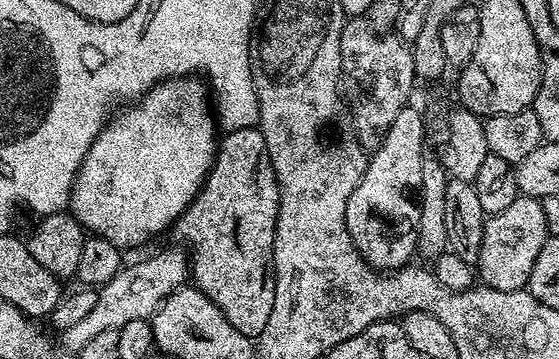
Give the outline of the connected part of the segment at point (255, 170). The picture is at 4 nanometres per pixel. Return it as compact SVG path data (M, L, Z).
M255 126L224 133L215 152L215 163L203 181L202 190L177 219L173 233L191 245L189 274L195 289L207 294L209 300L228 318L229 324L252 340L265 332L265 324L269 324L269 316L273 312L273 263L278 219L279 185L269 160L269 148L265 148L265 136Z

